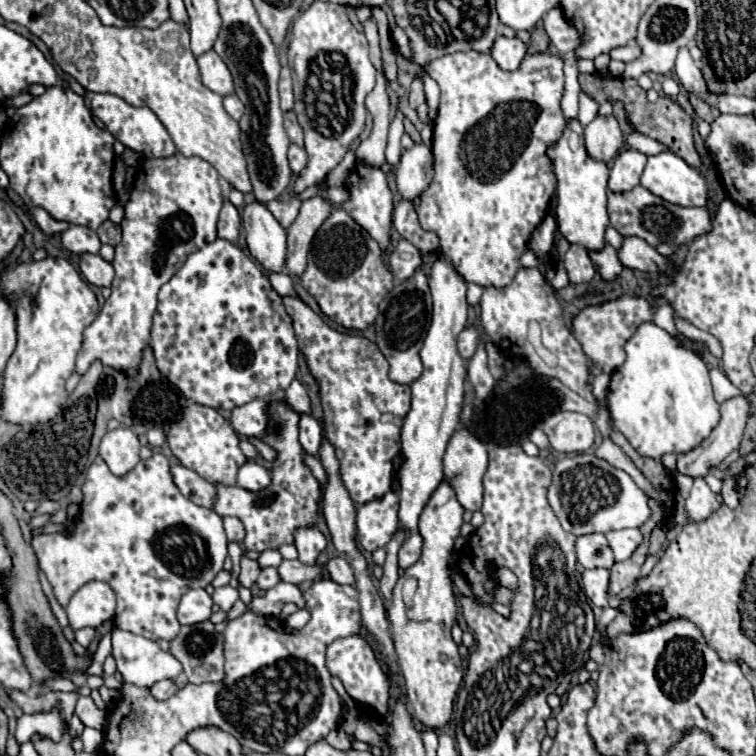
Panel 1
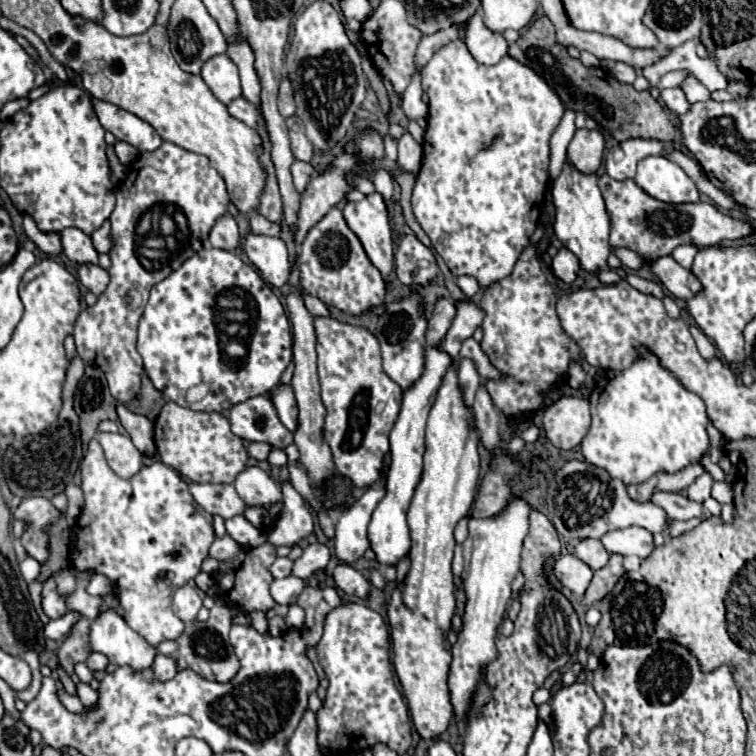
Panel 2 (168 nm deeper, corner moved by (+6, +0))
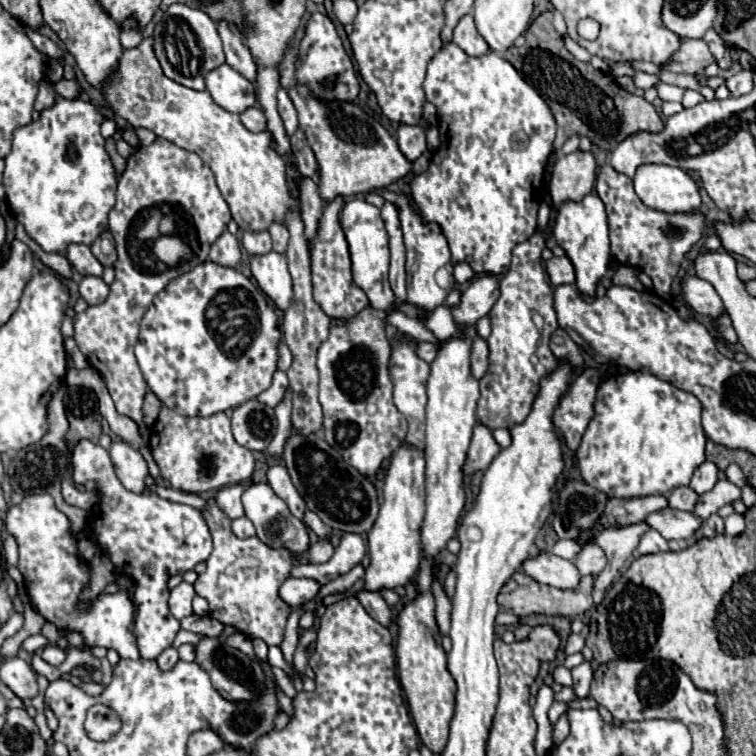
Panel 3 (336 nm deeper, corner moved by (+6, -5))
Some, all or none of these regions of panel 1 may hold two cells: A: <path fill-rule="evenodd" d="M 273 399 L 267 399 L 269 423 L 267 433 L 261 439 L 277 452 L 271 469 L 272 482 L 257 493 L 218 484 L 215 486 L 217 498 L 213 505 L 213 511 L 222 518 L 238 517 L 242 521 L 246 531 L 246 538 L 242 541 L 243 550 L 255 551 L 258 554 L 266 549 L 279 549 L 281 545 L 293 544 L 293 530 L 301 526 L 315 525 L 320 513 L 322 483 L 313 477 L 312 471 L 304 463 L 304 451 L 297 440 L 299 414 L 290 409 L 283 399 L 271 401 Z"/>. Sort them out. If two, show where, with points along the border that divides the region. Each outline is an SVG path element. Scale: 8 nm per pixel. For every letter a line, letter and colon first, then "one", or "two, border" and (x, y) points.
A: one

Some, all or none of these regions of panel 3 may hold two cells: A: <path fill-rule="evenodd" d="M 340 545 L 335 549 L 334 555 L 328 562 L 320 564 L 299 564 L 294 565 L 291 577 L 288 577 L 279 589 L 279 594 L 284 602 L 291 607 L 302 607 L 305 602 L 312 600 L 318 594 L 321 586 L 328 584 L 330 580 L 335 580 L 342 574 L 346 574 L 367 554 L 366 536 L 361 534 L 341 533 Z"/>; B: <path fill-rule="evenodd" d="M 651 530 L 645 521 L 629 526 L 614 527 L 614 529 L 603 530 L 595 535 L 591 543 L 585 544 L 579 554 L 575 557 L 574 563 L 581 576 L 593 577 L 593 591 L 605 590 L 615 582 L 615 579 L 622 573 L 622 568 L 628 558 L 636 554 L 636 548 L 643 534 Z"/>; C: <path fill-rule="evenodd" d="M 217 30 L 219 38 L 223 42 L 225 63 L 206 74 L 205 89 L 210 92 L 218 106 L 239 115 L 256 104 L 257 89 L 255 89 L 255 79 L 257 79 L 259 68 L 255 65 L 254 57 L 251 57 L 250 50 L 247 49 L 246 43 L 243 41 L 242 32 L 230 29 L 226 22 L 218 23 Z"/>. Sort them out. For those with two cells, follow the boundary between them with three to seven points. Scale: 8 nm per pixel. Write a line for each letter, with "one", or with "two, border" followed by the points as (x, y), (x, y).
A: two, border (291, 577), (311, 577), (321, 585)
B: two, border (592, 542), (606, 556), (603, 568), (592, 576)
C: two, border (225, 63), (240, 74), (254, 83)

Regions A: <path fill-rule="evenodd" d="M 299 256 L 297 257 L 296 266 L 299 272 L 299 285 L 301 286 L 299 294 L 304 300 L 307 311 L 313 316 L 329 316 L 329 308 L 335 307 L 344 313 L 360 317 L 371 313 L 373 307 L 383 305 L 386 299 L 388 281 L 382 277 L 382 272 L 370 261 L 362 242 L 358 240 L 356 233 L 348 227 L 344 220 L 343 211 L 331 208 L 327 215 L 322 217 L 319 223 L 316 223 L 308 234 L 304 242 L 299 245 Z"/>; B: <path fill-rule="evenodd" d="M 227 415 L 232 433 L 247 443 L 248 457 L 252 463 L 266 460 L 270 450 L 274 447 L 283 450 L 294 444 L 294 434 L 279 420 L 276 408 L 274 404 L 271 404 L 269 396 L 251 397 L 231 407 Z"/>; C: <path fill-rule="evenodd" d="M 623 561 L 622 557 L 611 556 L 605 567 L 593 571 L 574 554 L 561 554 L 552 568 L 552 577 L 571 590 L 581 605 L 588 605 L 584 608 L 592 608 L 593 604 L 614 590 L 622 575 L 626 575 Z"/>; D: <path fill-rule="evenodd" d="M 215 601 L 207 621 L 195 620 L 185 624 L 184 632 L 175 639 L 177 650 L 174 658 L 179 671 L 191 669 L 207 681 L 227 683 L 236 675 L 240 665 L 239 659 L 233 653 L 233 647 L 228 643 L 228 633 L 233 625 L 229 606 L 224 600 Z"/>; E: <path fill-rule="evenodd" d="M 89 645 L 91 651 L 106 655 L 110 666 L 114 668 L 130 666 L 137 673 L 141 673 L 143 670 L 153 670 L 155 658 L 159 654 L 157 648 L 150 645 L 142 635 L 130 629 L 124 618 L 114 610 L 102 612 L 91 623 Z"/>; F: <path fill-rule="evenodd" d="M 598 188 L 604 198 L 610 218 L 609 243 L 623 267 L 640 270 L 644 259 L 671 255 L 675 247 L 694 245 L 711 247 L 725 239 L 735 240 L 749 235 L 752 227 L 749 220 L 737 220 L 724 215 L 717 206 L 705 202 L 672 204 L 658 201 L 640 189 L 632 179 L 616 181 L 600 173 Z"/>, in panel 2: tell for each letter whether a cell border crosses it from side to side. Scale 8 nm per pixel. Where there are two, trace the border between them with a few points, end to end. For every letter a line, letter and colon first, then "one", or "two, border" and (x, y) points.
A: two, border (300, 289), (319, 298), (329, 307)
B: two, border (247, 443), (249, 441), (267, 442), (273, 447)
C: two, border (593, 571), (592, 578), (581, 601)
D: one
E: one
F: two, border (612, 248), (630, 248), (643, 259)

